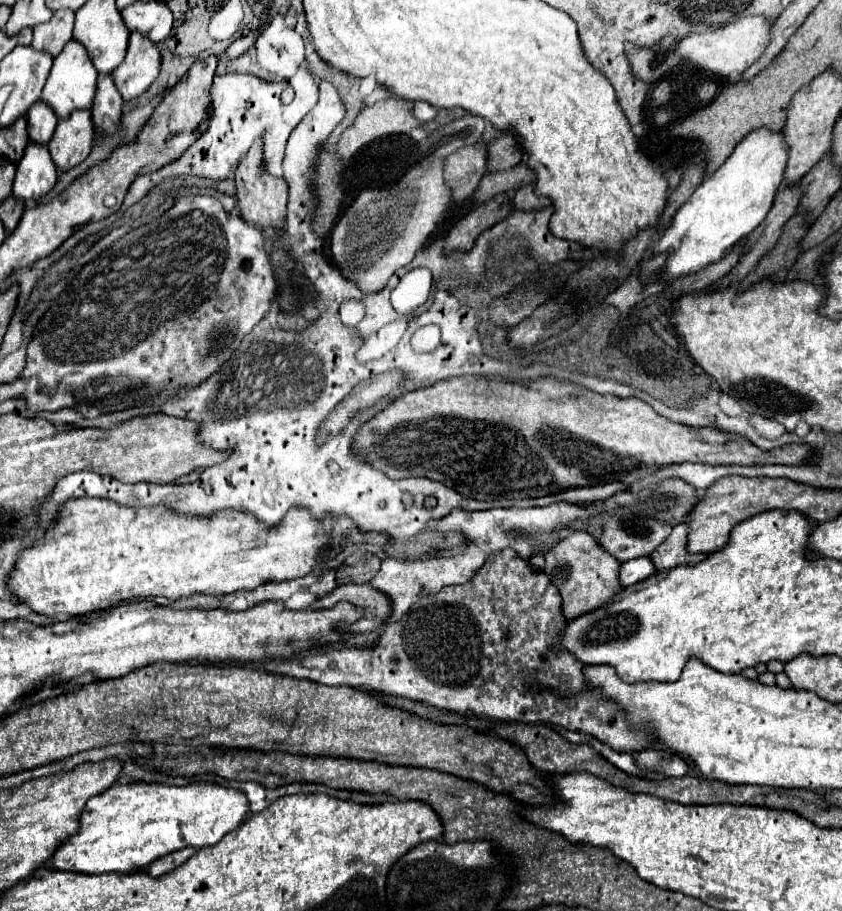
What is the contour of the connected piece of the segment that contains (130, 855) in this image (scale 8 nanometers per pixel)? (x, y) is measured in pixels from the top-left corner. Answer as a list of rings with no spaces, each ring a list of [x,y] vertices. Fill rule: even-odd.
[[[115,782],[105,792],[87,800],[79,814],[79,830],[69,836],[57,850],[55,856],[47,860],[47,866],[61,872],[83,872],[83,874],[103,874],[103,872],[137,872],[147,868],[157,858],[163,858],[181,848],[193,846],[203,848],[217,844],[227,832],[235,830],[247,816],[249,804],[247,796],[239,790],[223,788],[209,782],[197,782],[187,786],[165,786],[165,784],[143,784]]]

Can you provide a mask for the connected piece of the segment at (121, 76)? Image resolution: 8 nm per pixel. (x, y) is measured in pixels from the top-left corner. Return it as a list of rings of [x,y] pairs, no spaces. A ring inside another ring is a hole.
[[[133,32],[125,60],[113,70],[113,78],[123,100],[129,102],[143,94],[157,78],[159,66],[159,48],[149,38],[143,38],[143,34]]]

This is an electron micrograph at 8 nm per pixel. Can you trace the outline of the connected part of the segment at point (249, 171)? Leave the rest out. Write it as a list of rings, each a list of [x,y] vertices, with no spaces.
[[[253,142],[247,156],[239,162],[235,170],[237,178],[237,200],[239,212],[245,222],[255,222],[255,226],[267,230],[283,230],[285,228],[285,210],[287,210],[287,182],[283,178],[275,178],[263,170],[263,142]]]

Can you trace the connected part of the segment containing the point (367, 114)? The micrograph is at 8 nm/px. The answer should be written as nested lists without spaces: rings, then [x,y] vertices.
[[[399,96],[379,100],[359,112],[355,124],[343,132],[337,152],[343,156],[343,160],[349,160],[365,144],[383,136],[411,132],[419,124],[421,122],[413,116],[411,100],[403,100]]]

